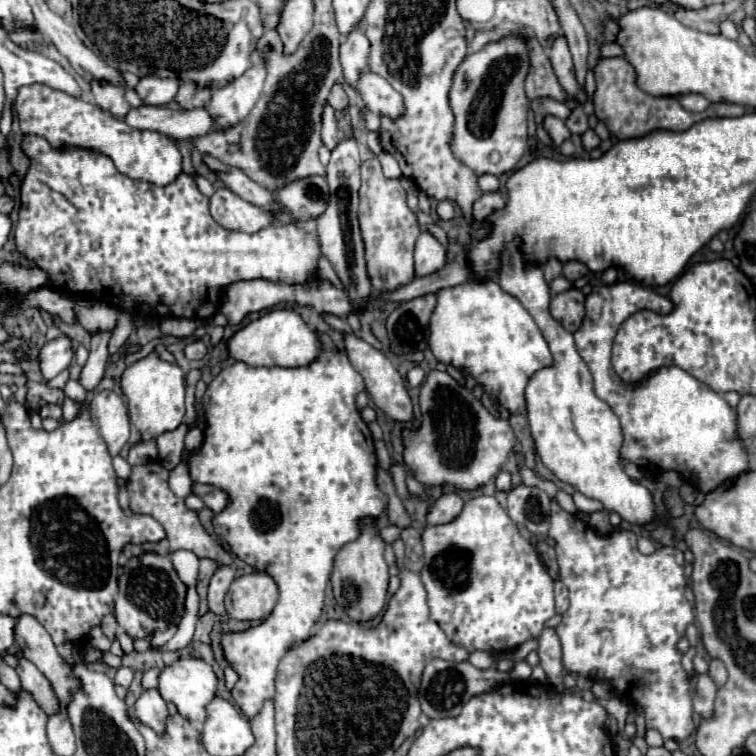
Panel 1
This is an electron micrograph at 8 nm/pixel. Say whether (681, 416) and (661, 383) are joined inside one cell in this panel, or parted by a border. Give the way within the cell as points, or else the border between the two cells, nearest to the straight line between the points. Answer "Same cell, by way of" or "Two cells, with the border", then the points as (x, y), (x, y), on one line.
Same cell, by way of (671, 424)

